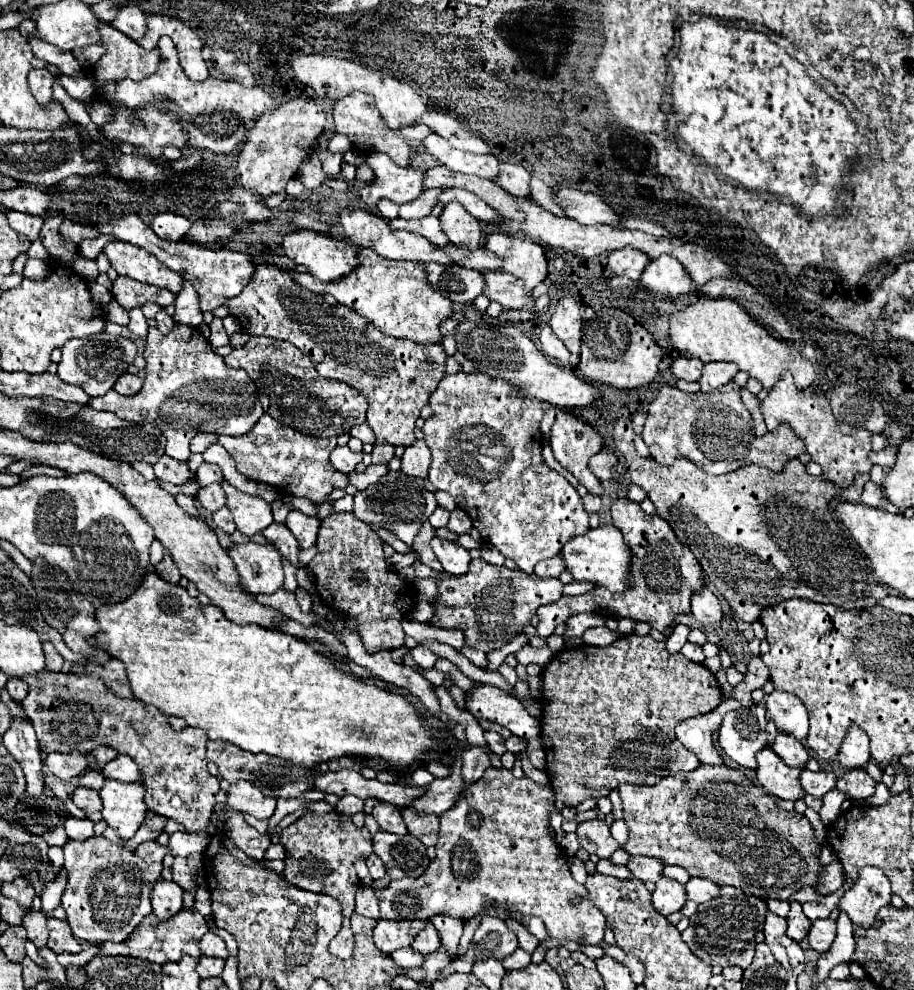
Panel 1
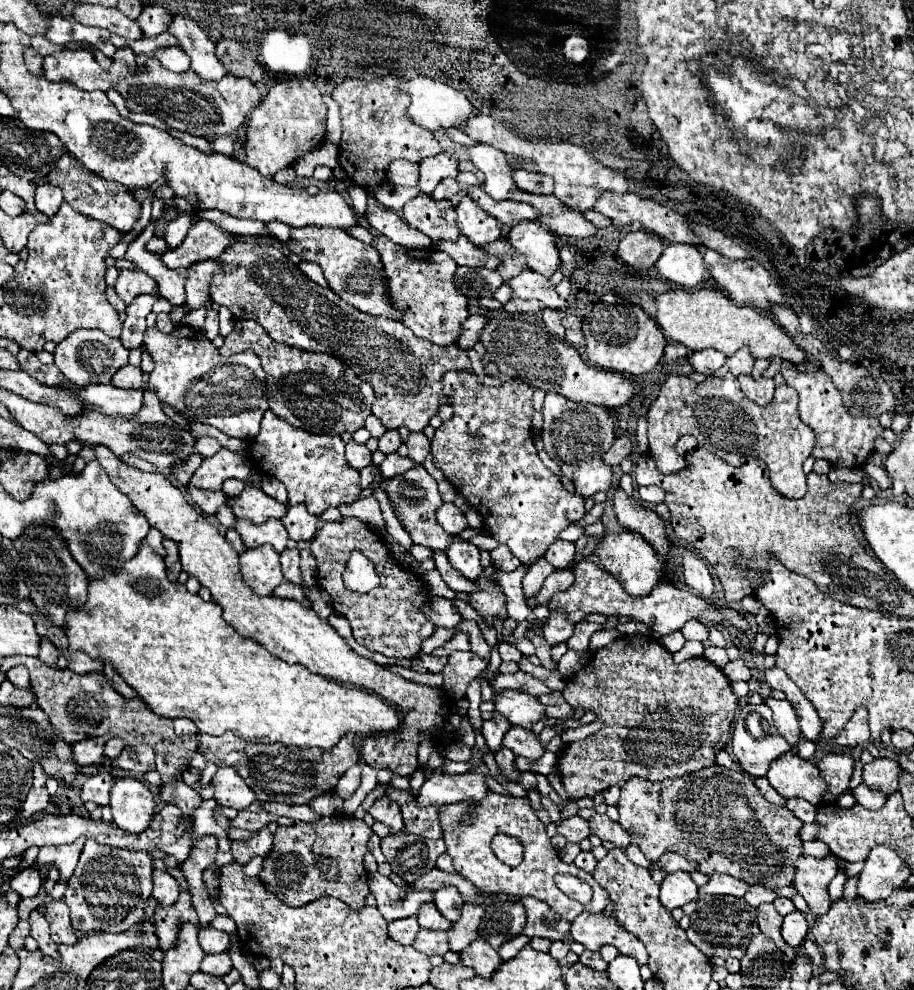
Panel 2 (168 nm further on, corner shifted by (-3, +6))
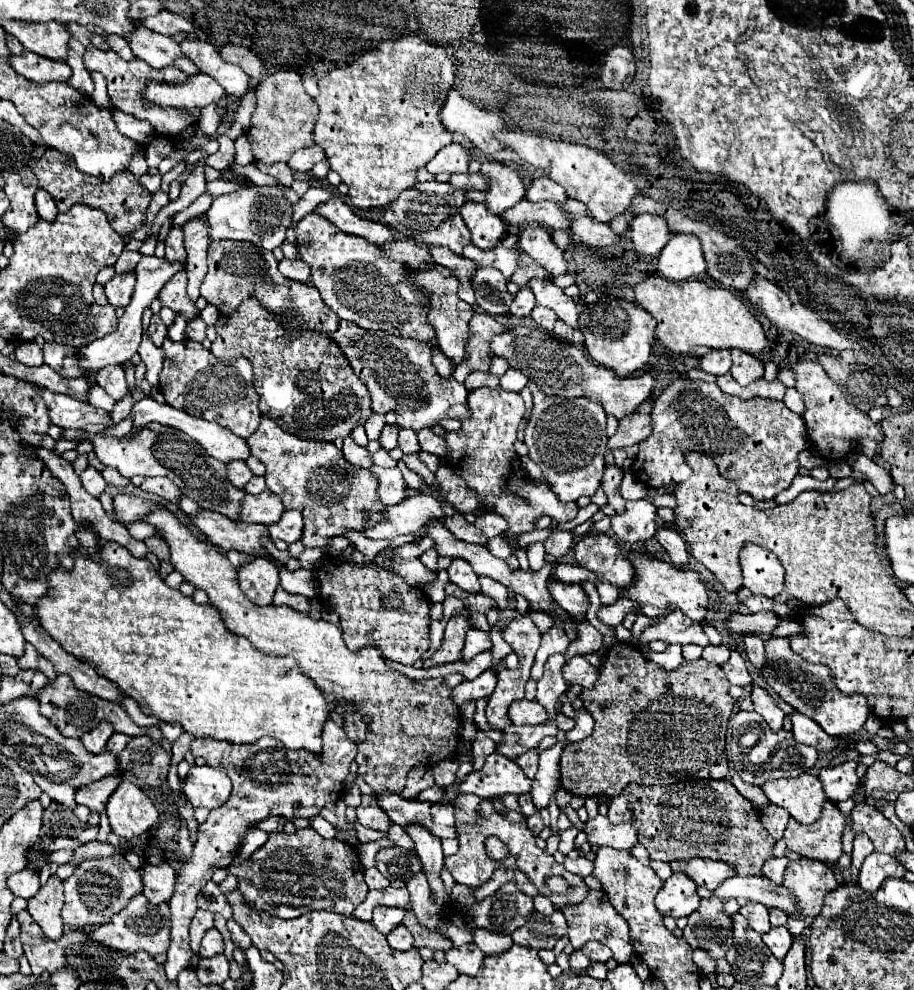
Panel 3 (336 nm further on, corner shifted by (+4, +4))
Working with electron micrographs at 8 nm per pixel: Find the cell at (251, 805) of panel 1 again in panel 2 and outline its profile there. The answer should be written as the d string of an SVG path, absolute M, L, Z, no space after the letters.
M218 768L212 782L216 786L214 798L222 806L244 810L256 800L256 794L244 784L244 780L232 768Z

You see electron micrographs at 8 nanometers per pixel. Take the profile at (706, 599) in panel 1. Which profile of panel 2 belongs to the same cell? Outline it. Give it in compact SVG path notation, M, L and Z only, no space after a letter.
M684 552L684 580L692 592L696 592L700 598L710 600L714 594L714 582L708 566L704 564L702 558Z

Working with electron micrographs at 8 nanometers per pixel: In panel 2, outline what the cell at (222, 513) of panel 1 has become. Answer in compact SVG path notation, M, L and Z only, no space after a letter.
M188 486L188 494L202 508L202 512L206 512L210 516L216 516L218 508L228 502L228 496L222 490L214 492L214 490L200 490L194 486Z

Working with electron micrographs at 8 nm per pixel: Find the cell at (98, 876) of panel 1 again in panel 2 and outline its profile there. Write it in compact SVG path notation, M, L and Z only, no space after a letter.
M88 840L80 854L80 862L68 880L64 902L70 908L70 920L78 932L126 932L134 928L152 894L152 856L144 850L112 848Z

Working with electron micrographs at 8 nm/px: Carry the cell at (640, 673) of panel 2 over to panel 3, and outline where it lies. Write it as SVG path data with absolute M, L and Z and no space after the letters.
M629 644L609 648L615 656L605 656L599 680L591 690L583 690L583 706L595 720L591 736L568 744L561 754L561 786L575 796L613 798L631 782L669 786L681 780L725 780L729 774L725 756L725 732L735 700L729 696L729 680L721 666L703 658L681 662L675 670L665 670L647 662L643 654Z

